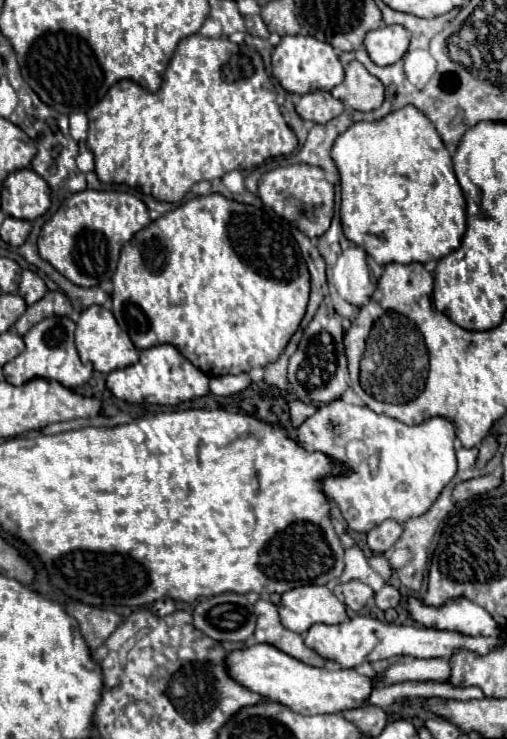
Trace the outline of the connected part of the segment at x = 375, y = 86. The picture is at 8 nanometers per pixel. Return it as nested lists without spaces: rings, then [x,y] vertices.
[[[351,61],[345,67],[345,81],[331,95],[355,111],[375,111],[383,103],[385,87],[361,63]]]

